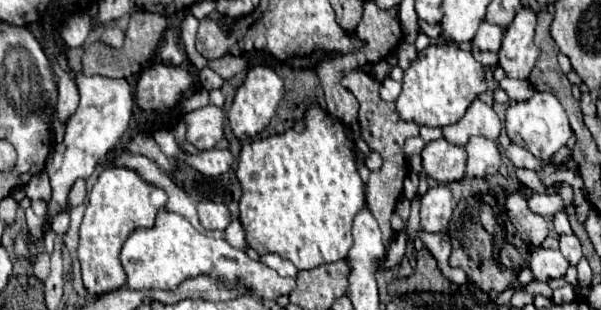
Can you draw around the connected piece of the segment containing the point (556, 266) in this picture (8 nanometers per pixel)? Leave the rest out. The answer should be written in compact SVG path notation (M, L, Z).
M537 247L531 253L531 271L533 271L534 278L538 281L548 282L549 279L565 277L567 267L569 267L569 263L561 255L561 251Z

